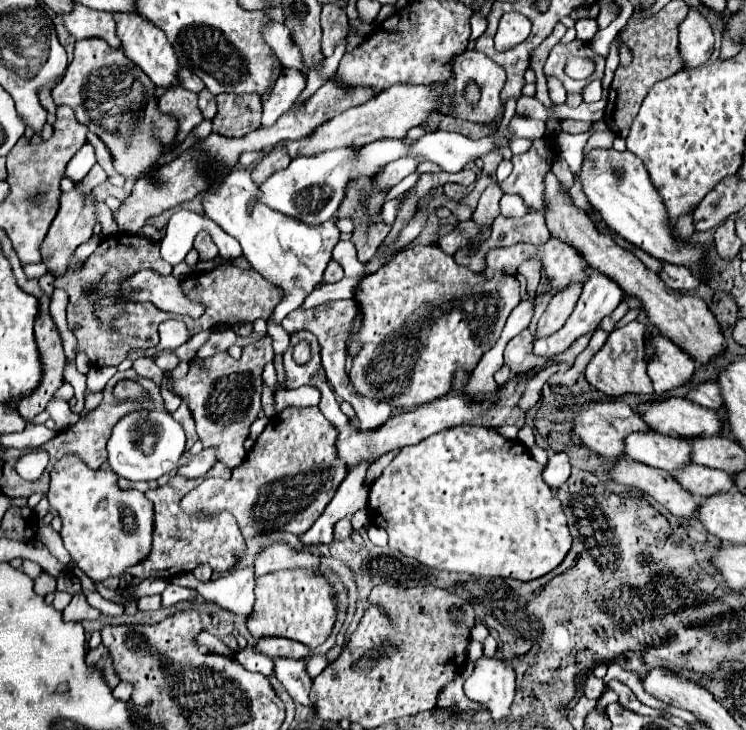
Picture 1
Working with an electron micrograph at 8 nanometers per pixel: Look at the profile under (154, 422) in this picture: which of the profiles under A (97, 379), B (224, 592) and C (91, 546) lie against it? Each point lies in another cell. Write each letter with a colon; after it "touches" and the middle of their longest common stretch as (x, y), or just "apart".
A: apart
B: apart
C: touches (112, 470)

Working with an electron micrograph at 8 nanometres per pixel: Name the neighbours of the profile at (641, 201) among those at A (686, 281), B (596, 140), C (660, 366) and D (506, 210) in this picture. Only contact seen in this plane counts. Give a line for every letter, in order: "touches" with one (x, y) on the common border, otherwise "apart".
A: touches (686, 268)
B: touches (598, 148)
C: apart
D: apart

